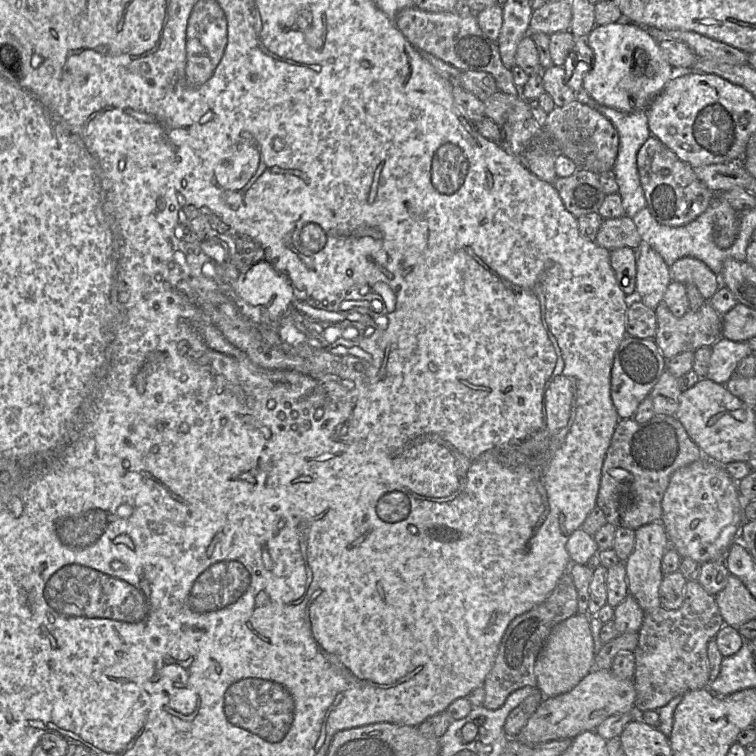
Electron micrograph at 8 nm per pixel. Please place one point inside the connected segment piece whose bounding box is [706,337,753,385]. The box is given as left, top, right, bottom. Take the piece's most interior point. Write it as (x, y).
(726, 355)

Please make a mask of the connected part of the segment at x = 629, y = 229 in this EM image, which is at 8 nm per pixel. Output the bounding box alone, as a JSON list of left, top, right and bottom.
[594,215,642,251]

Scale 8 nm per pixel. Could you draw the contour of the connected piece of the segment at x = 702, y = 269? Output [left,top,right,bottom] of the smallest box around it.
[670,256,721,300]

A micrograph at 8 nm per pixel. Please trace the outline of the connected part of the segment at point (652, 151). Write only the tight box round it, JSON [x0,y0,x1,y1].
[637,135,716,226]

